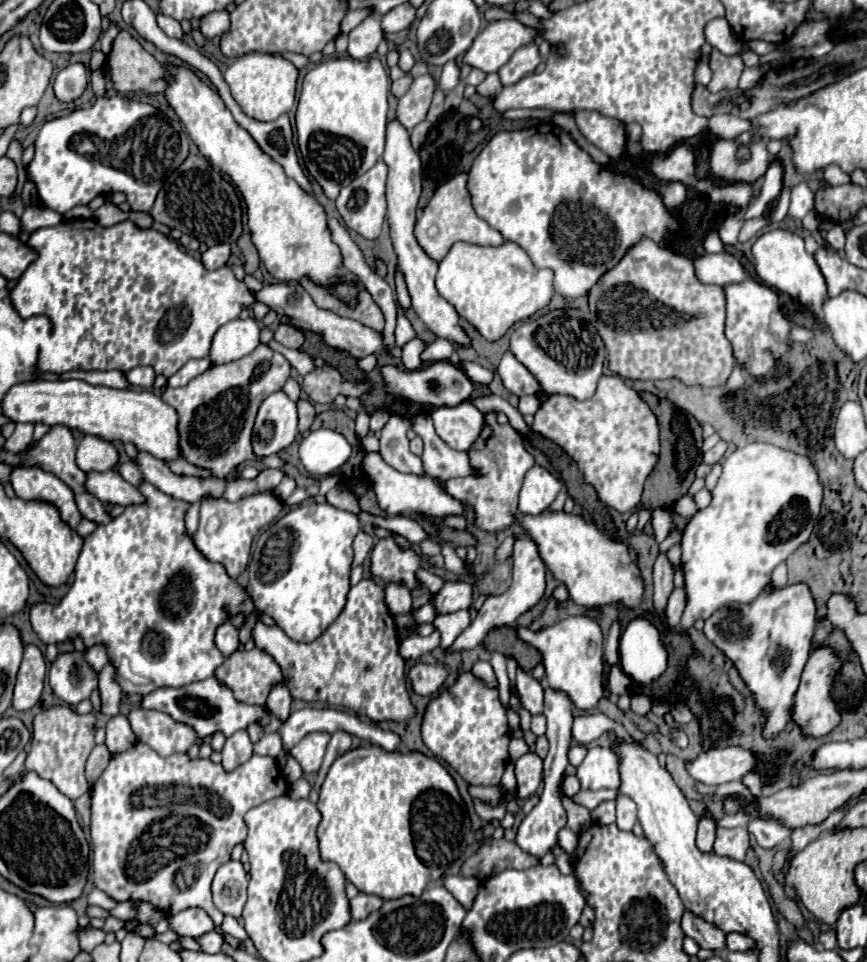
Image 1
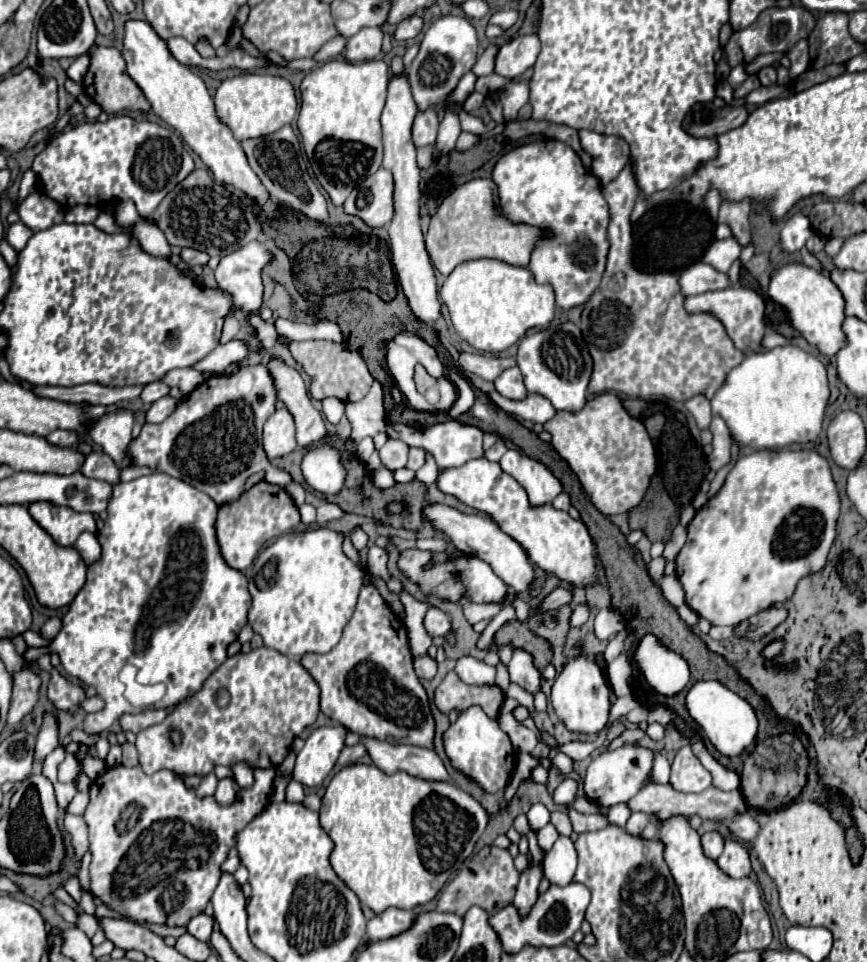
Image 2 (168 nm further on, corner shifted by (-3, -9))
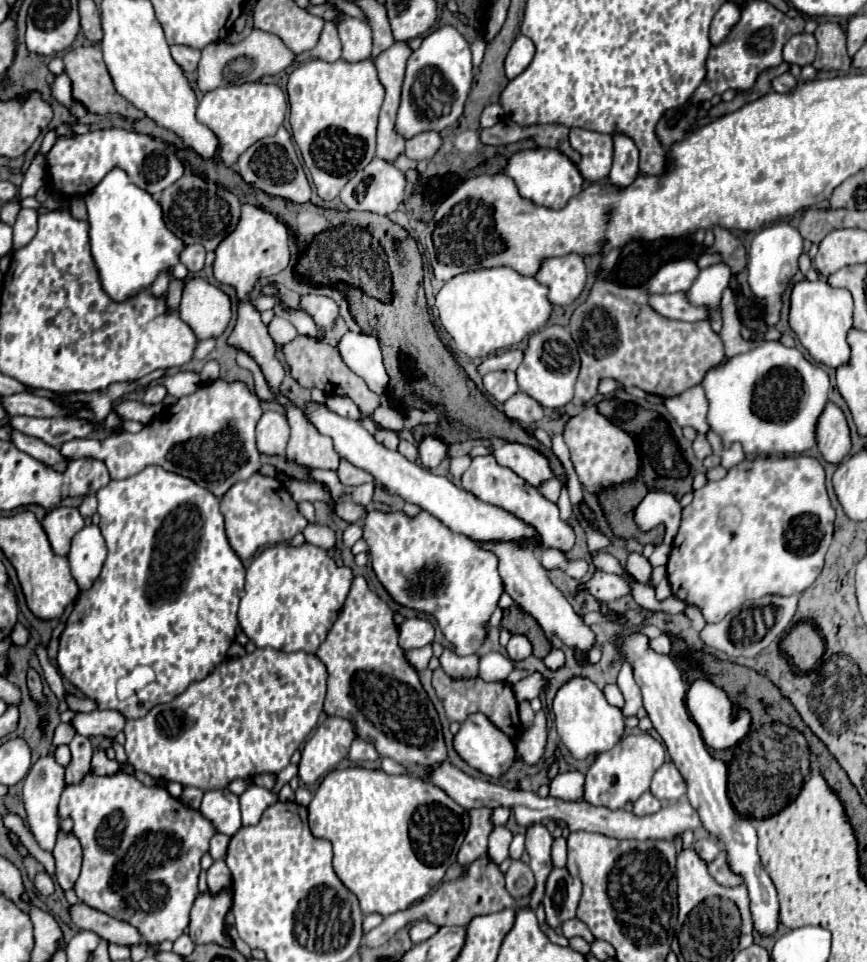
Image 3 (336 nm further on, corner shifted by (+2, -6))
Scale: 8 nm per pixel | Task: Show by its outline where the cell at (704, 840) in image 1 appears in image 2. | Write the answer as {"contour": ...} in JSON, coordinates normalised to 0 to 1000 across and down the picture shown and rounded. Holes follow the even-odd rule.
{"contour":[[[820,864],[820,866],[813,866],[809,870],[809,876],[811,876],[811,885],[818,893],[827,893],[832,887],[834,887],[834,870],[827,866],[827,864]]]}

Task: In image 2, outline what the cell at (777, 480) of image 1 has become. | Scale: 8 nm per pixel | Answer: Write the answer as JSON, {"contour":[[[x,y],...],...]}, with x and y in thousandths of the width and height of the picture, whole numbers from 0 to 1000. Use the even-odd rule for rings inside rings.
{"contour":[[[901,467],[901,469],[871,469],[866,473],[857,473],[848,485],[841,490],[841,494],[836,496],[836,502],[834,506],[827,510],[825,517],[820,517],[799,537],[799,542],[795,544],[792,552],[795,552],[795,558],[792,558],[792,564],[788,567],[788,571],[783,573],[781,581],[779,581],[779,594],[781,594],[781,600],[790,612],[790,621],[792,621],[792,629],[806,639],[806,641],[813,641],[820,650],[850,650],[850,646],[857,646],[859,641],[866,641],[869,637],[882,633],[882,631],[889,631],[889,629],[903,629],[905,625],[910,625],[917,616],[917,610],[919,606],[935,598],[935,596],[942,596],[952,589],[952,583],[954,583],[954,575],[963,562],[963,546],[965,546],[965,537],[968,537],[968,515],[965,515],[965,508],[963,508],[963,500],[958,496],[958,488],[956,488],[956,481],[940,469],[908,469],[908,467]]]}

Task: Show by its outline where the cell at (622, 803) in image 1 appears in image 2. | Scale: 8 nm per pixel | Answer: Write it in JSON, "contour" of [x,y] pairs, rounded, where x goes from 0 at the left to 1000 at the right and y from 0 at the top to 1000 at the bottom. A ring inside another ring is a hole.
{"contour":[[[730,845],[728,849],[725,849],[725,853],[723,853],[723,866],[728,866],[728,868],[737,868],[746,858],[749,858],[749,853],[751,853],[751,849],[746,847],[746,845]]]}

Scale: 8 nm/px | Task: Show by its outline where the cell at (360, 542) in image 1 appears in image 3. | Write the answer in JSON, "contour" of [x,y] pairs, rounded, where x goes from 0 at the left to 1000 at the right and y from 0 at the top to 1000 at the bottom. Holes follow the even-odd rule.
{"contour":[[[404,545],[404,547],[397,551],[397,559],[394,559],[394,563],[397,563],[397,568],[406,570],[415,559],[418,559],[418,549],[415,549],[413,545]]]}

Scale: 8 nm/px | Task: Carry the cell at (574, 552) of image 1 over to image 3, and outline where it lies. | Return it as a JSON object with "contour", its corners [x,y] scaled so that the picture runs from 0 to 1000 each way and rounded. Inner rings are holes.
{"contour":[[[554,474],[547,476],[542,486],[533,493],[533,505],[556,522],[577,526],[579,530],[586,530],[588,534],[595,534],[595,538],[604,538],[611,547],[618,547],[618,553],[623,555],[623,572],[625,570],[644,570],[648,574],[657,574],[664,563],[664,555],[655,543],[648,543],[644,536],[644,526],[634,520],[630,520],[621,507],[609,505],[600,495],[595,495],[591,489],[574,484],[570,474]]]}

